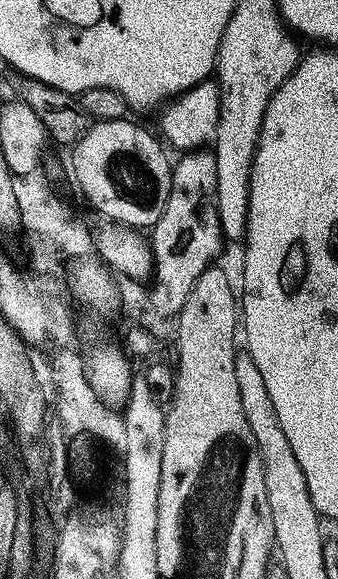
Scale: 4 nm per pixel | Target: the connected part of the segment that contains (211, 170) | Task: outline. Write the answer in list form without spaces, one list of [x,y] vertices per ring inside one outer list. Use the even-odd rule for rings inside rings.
[[[208,148],[194,149],[192,152],[182,152],[179,159],[173,165],[173,174],[171,175],[171,191],[167,195],[167,207],[163,207],[163,215],[159,215],[159,219],[154,223],[151,230],[151,244],[153,246],[153,276],[151,278],[151,286],[153,290],[149,293],[149,305],[161,317],[176,318],[180,313],[183,303],[187,303],[187,295],[191,295],[191,287],[195,287],[195,279],[199,279],[199,275],[203,275],[203,271],[207,271],[214,264],[213,261],[221,253],[221,245],[226,244],[225,236],[221,230],[219,223],[219,211],[217,210],[217,176],[215,175],[215,155]]]

